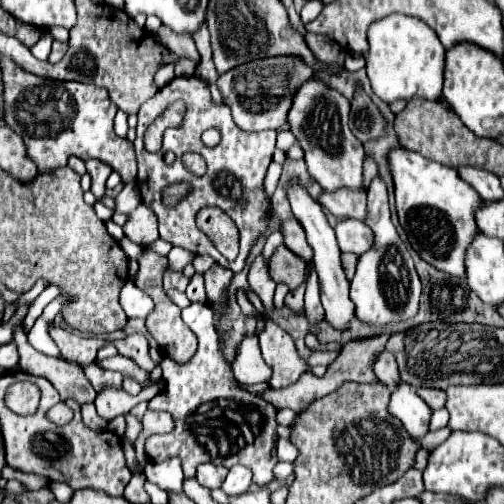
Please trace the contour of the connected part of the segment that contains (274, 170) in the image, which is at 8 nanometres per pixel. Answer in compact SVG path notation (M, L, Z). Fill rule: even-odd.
M270 163L268 171L266 171L266 177L264 177L264 193L266 193L266 197L268 197L268 199L274 195L276 187L278 187L280 171L282 171L282 167L280 167L278 163Z

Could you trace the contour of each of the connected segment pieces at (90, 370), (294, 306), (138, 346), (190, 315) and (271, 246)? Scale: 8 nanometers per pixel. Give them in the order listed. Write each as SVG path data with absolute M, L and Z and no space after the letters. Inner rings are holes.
M90 365L90 367L84 367L84 375L88 377L88 381L92 383L92 387L96 391L100 391L100 387L120 387L122 385L122 373L118 371L106 371L106 369L100 369L96 365Z
M310 265L306 267L306 279L304 279L304 283L302 283L298 289L288 291L288 295L286 295L286 299L284 299L284 303L286 303L292 311L300 311L300 309L304 307L304 289L306 289L308 277L310 277Z
M133 334L122 341L112 341L118 352L122 356L127 356L135 360L142 368L151 372L155 363L149 355L149 344L147 339L141 334Z
M190 303L186 309L182 309L182 319L184 323L196 333L198 337L198 351L196 355L190 359L190 363L174 363L174 359L170 357L162 357L160 367L162 367L162 377L166 381L164 391L160 391L154 399L150 399L148 409L152 411L168 411L174 419L174 429L166 435L152 435L146 441L146 455L150 457L150 461L162 461L166 457L180 457L182 467L184 467L184 477L193 478L196 475L196 467L200 463L206 463L208 459L212 463L222 463L226 467L238 465L240 461L252 469L254 473L254 483L264 487L274 479L274 465L278 463L276 459L276 409L270 403L264 403L260 397L256 397L254 393L242 391L238 389L232 371L228 367L228 361L222 357L222 353L218 351L218 335L214 331L212 325L212 309L206 303ZM240 433L260 433L260 435L248 435L244 447L240 449ZM208 441L212 443L222 443L222 447L214 447L208 449Z
M272 231L272 233L268 233L268 237L266 237L266 245L264 245L264 257L266 257L266 261L270 259L270 255L274 253L274 249L278 247L278 245L282 245L282 233L280 231Z

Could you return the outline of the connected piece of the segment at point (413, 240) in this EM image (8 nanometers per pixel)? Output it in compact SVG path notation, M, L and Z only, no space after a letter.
M392 147L388 151L388 169L394 181L398 219L408 233L410 245L436 269L454 277L466 277L464 253L470 239L478 233L474 221L474 211L480 203L478 193L452 167L430 161L404 147Z

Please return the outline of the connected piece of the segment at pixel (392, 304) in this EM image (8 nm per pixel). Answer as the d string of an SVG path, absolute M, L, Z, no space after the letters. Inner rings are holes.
M376 177L368 189L368 211L364 223L372 229L374 243L370 251L358 257L358 267L354 279L350 281L350 299L356 305L358 317L364 323L376 325L390 325L392 321L404 321L408 317L414 317L420 299L420 279L406 245L400 241L398 231L390 221L388 193L380 177Z

